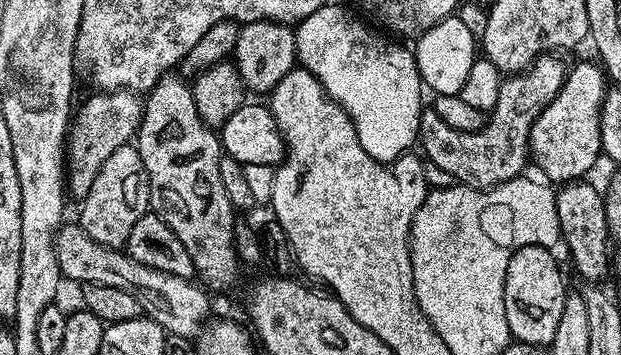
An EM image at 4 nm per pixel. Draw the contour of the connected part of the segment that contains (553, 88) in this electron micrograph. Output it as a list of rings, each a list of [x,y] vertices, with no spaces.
[[[550,55],[541,56],[532,62],[529,68],[523,69],[521,74],[511,74],[503,80],[501,90],[497,94],[497,106],[491,111],[489,119],[477,132],[458,132],[449,126],[445,126],[445,122],[441,122],[434,111],[424,111],[419,120],[418,147],[420,149],[423,147],[424,153],[422,152],[422,155],[430,163],[437,165],[441,170],[445,170],[445,174],[449,174],[452,181],[458,182],[464,188],[486,190],[516,179],[522,173],[519,171],[525,166],[528,167],[529,164],[527,140],[531,137],[533,122],[545,110],[545,106],[549,106],[549,102],[553,102],[553,98],[557,98],[564,79],[565,67],[563,68],[559,58],[552,58]]]

